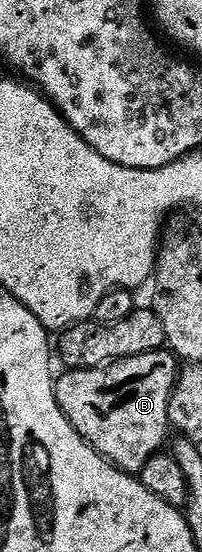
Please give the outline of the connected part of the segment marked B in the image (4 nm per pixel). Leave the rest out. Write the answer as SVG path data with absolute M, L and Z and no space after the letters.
M162 349L152 351L139 357L127 357L117 363L111 363L107 367L95 369L69 369L65 376L56 380L57 404L61 412L71 421L71 425L77 430L90 447L96 449L107 462L125 471L127 474L140 476L143 465L151 461L162 450L165 438L171 435L169 426L169 406L171 405L171 393L177 384L179 360L172 351Z

